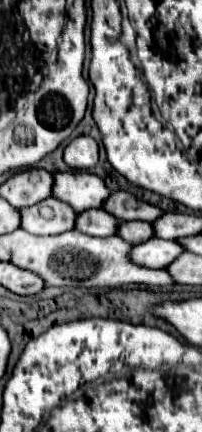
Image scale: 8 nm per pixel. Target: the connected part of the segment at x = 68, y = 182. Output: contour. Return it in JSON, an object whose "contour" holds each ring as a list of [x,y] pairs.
{"contour":[[[69,171],[69,173],[55,173],[53,197],[63,199],[75,211],[99,209],[103,207],[105,199],[111,195],[105,181],[89,171]]]}

